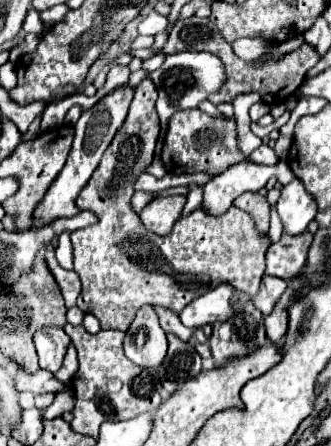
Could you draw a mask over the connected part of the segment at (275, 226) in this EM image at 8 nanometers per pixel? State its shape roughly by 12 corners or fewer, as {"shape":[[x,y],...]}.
{"shape":[[276,208],[270,211],[268,231],[271,243],[280,240],[283,232],[282,223]]}

